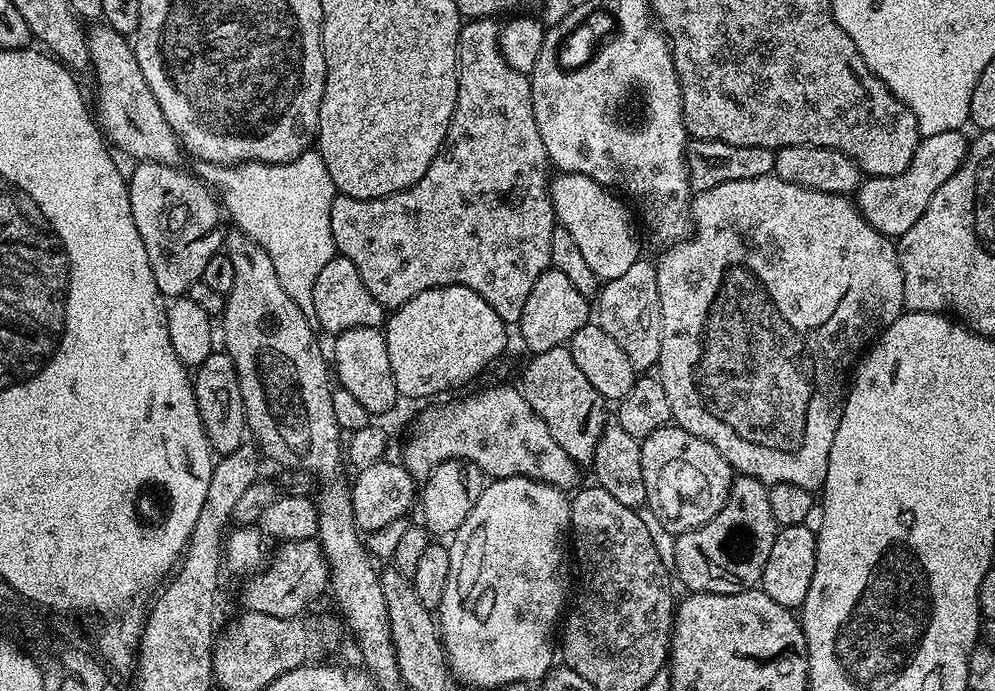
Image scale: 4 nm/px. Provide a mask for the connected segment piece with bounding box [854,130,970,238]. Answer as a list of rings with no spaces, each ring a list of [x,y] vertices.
[[[953,130],[925,136],[914,150],[914,158],[910,158],[910,166],[906,166],[906,170],[902,170],[902,174],[868,176],[861,179],[860,187],[854,193],[854,203],[866,218],[866,222],[870,222],[870,226],[874,226],[874,230],[878,230],[889,238],[899,238],[902,234],[906,234],[906,230],[910,230],[910,226],[914,226],[914,222],[918,222],[918,218],[922,218],[926,206],[930,206],[930,198],[934,198],[934,194],[938,194],[938,186],[942,186],[942,182],[946,182],[946,178],[954,175],[964,164],[970,143],[969,137],[964,137],[964,134],[963,131]]]

